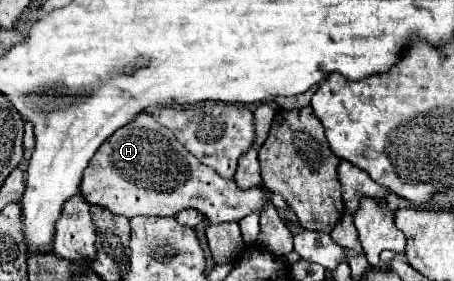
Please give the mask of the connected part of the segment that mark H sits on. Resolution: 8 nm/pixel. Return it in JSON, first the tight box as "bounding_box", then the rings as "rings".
{"bounding_box":[81,114,267,224],"rings":[[[137,114],[99,146],[85,168],[81,194],[87,202],[127,218],[175,216],[185,208],[193,208],[211,224],[239,222],[253,212],[259,214],[267,204],[261,186],[241,190],[233,178],[219,176],[213,168],[201,164],[187,152],[173,132],[157,124],[151,114]]]}

